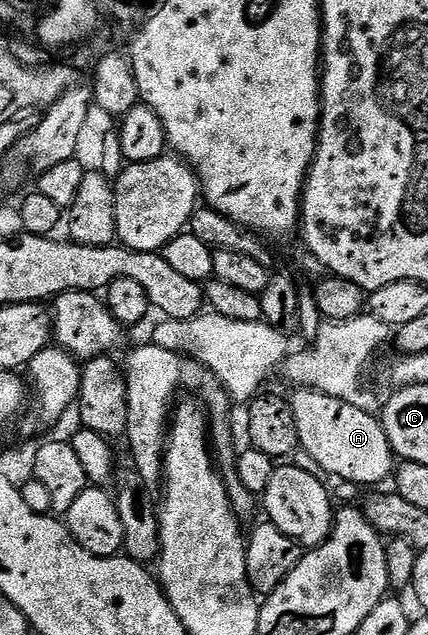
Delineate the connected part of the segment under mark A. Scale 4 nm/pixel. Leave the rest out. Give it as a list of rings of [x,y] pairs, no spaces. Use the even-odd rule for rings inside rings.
[[[302,387],[293,392],[291,402],[295,429],[299,429],[300,450],[305,450],[327,474],[334,475],[334,480],[378,485],[394,474],[395,456],[387,441],[385,426],[377,415],[363,413],[346,401],[310,388]]]

